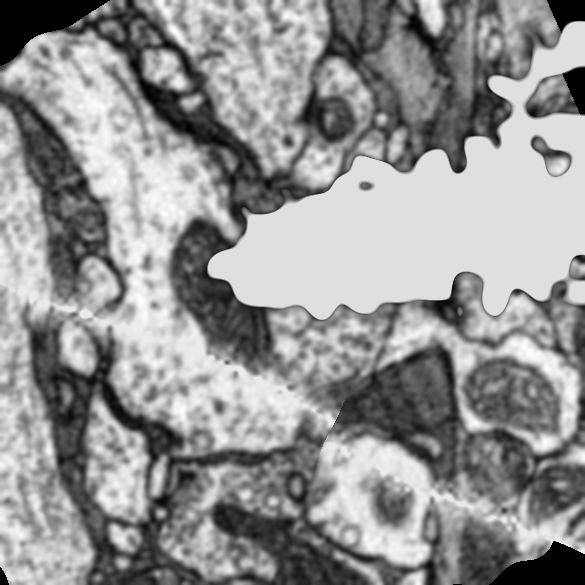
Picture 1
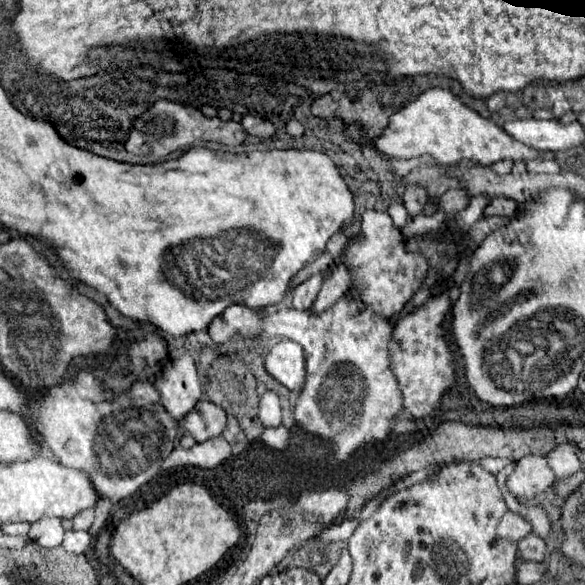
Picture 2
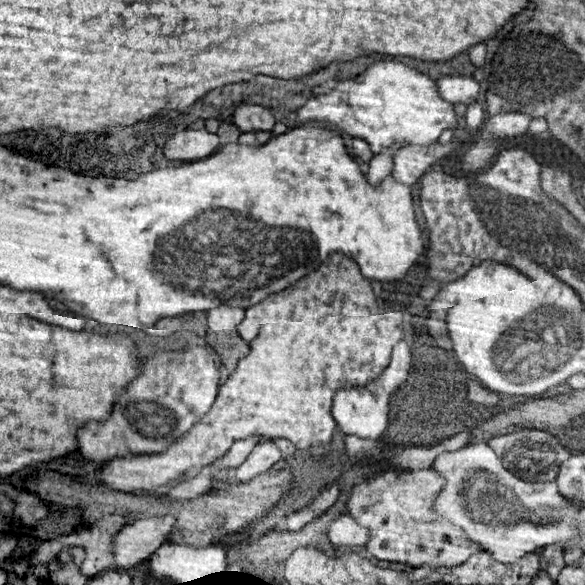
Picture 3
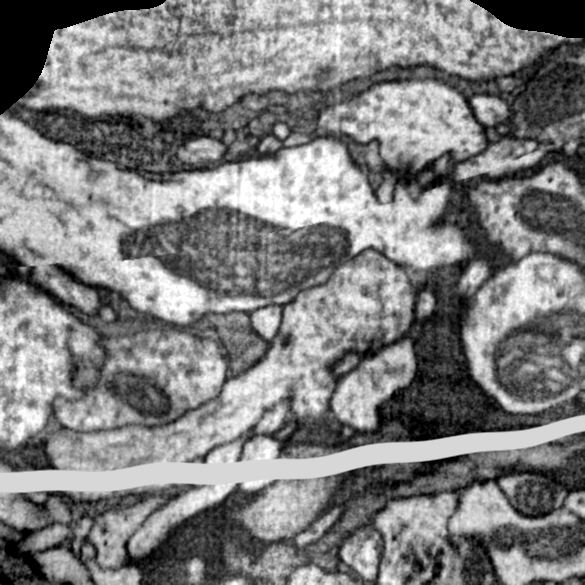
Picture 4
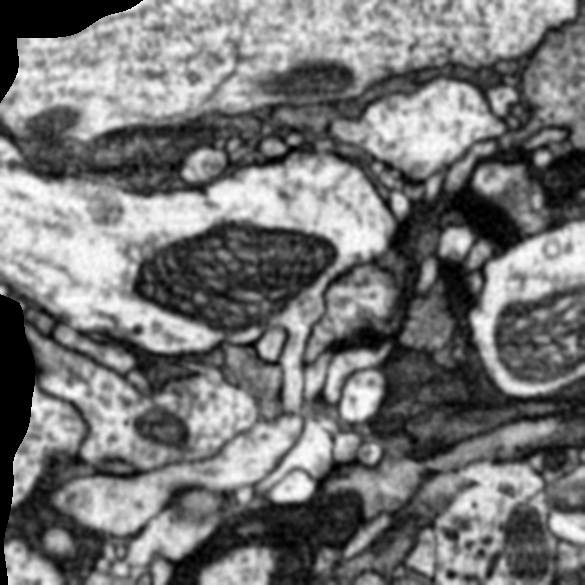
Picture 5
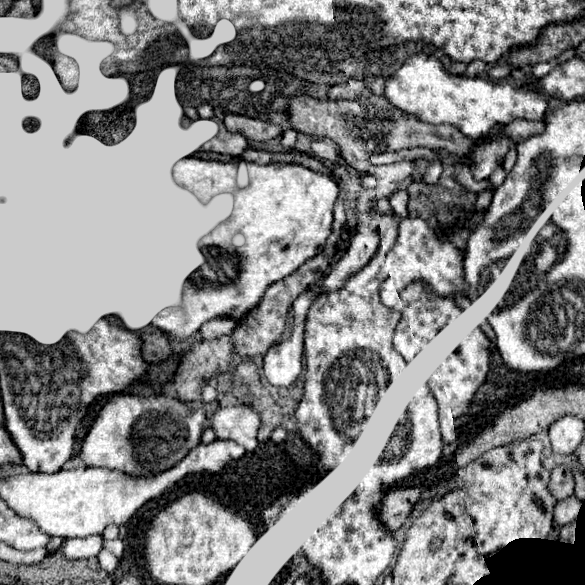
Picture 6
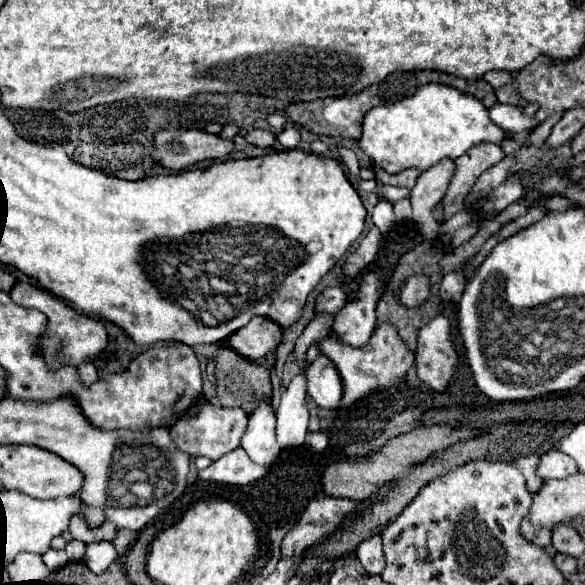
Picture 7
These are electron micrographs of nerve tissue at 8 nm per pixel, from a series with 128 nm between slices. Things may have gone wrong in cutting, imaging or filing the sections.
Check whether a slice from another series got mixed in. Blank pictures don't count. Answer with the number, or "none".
none

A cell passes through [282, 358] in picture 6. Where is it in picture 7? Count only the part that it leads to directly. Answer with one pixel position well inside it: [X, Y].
[324, 384]

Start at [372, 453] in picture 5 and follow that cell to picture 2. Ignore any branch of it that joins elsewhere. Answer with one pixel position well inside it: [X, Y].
[279, 439]

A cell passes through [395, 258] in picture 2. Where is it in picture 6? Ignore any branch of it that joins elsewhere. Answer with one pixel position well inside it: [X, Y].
[418, 256]

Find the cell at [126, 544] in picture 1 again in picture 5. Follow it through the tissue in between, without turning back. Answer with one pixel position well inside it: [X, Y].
[501, 98]

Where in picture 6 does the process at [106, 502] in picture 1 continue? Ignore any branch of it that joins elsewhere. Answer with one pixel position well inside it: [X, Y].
[423, 89]

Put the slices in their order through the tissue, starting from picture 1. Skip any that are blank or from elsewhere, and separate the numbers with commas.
1, 3, 4, 5, 7, 2, 6

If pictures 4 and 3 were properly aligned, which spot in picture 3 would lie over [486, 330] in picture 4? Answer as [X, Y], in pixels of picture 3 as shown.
[477, 322]

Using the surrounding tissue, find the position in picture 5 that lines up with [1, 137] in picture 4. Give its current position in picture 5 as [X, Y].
[9, 184]

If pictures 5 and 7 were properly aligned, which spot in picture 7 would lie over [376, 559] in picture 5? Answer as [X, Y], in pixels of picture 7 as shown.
[319, 544]

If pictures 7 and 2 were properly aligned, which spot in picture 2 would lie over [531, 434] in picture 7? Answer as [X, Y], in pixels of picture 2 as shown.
[508, 443]

